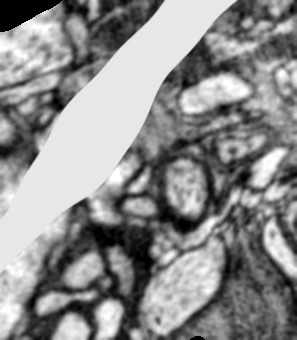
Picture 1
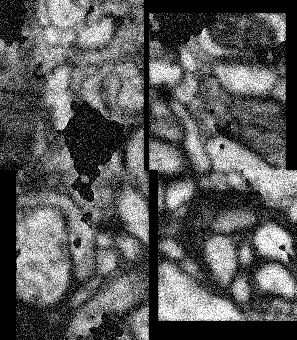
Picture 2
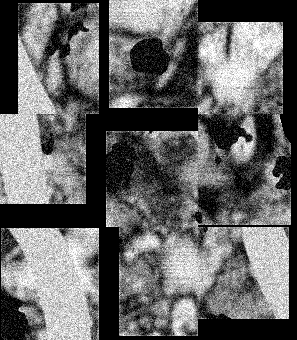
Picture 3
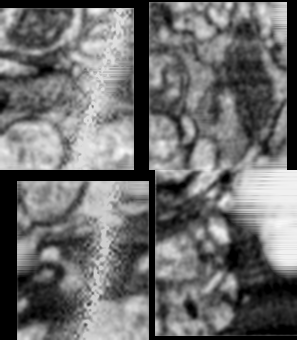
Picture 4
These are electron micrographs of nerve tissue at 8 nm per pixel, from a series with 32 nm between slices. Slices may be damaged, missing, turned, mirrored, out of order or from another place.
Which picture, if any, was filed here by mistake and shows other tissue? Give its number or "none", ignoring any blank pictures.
none

